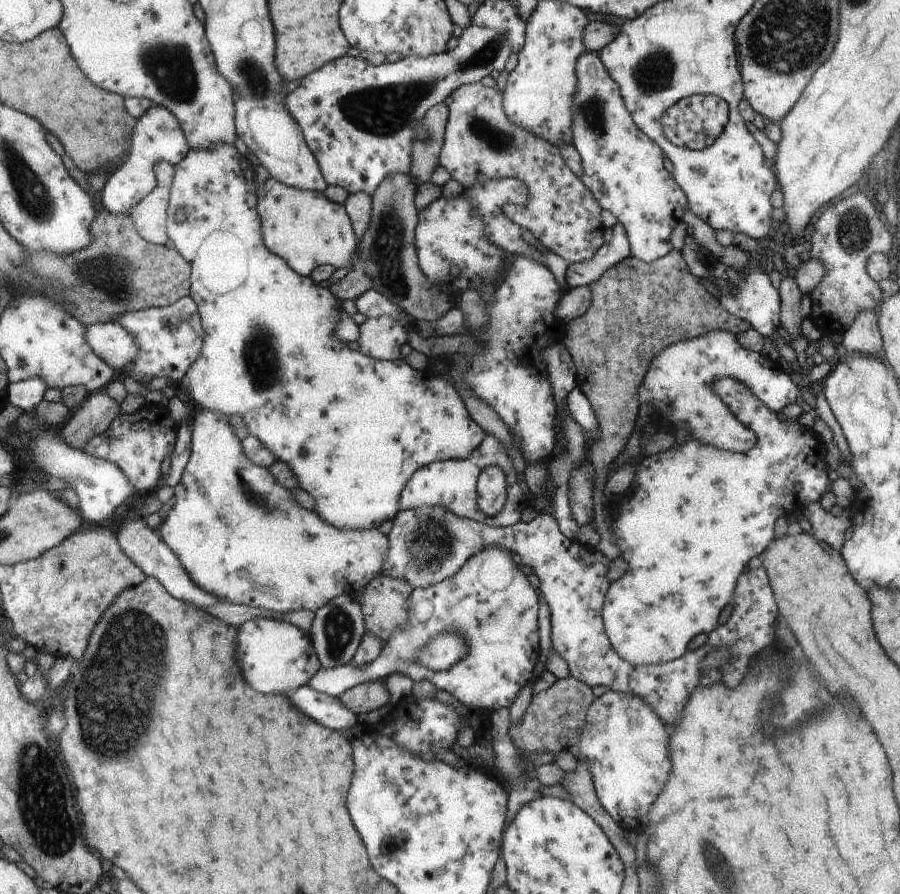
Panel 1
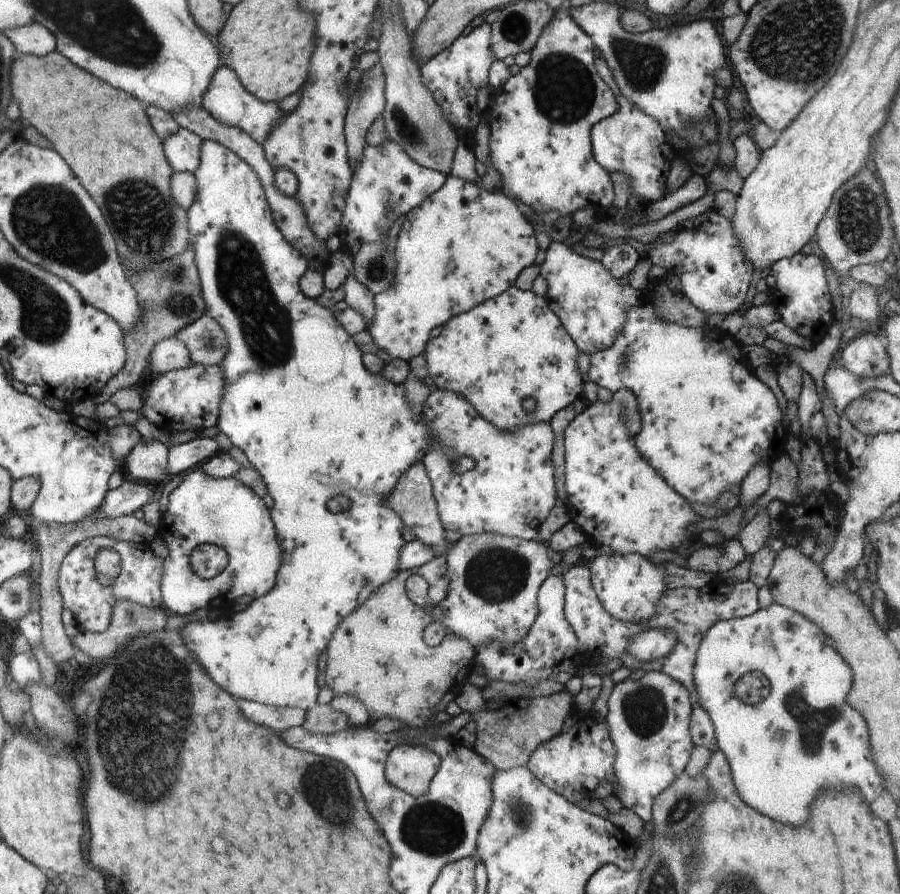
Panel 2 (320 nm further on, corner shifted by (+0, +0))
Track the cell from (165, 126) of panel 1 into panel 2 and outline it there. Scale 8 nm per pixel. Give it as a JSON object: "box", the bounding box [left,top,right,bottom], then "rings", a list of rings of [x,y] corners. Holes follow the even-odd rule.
{"box":[162,127,203,173],"rings":[[[179,127],[178,132],[162,140],[164,158],[172,166],[172,170],[192,173],[200,164],[200,146],[203,141],[198,134]]]}

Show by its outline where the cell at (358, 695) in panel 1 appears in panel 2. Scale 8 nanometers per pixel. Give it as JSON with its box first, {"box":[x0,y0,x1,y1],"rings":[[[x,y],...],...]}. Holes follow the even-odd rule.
{"box":[302,704,348,735],"rings":[[[330,704],[316,705],[306,710],[302,728],[317,735],[331,735],[348,728],[347,717]]]}

